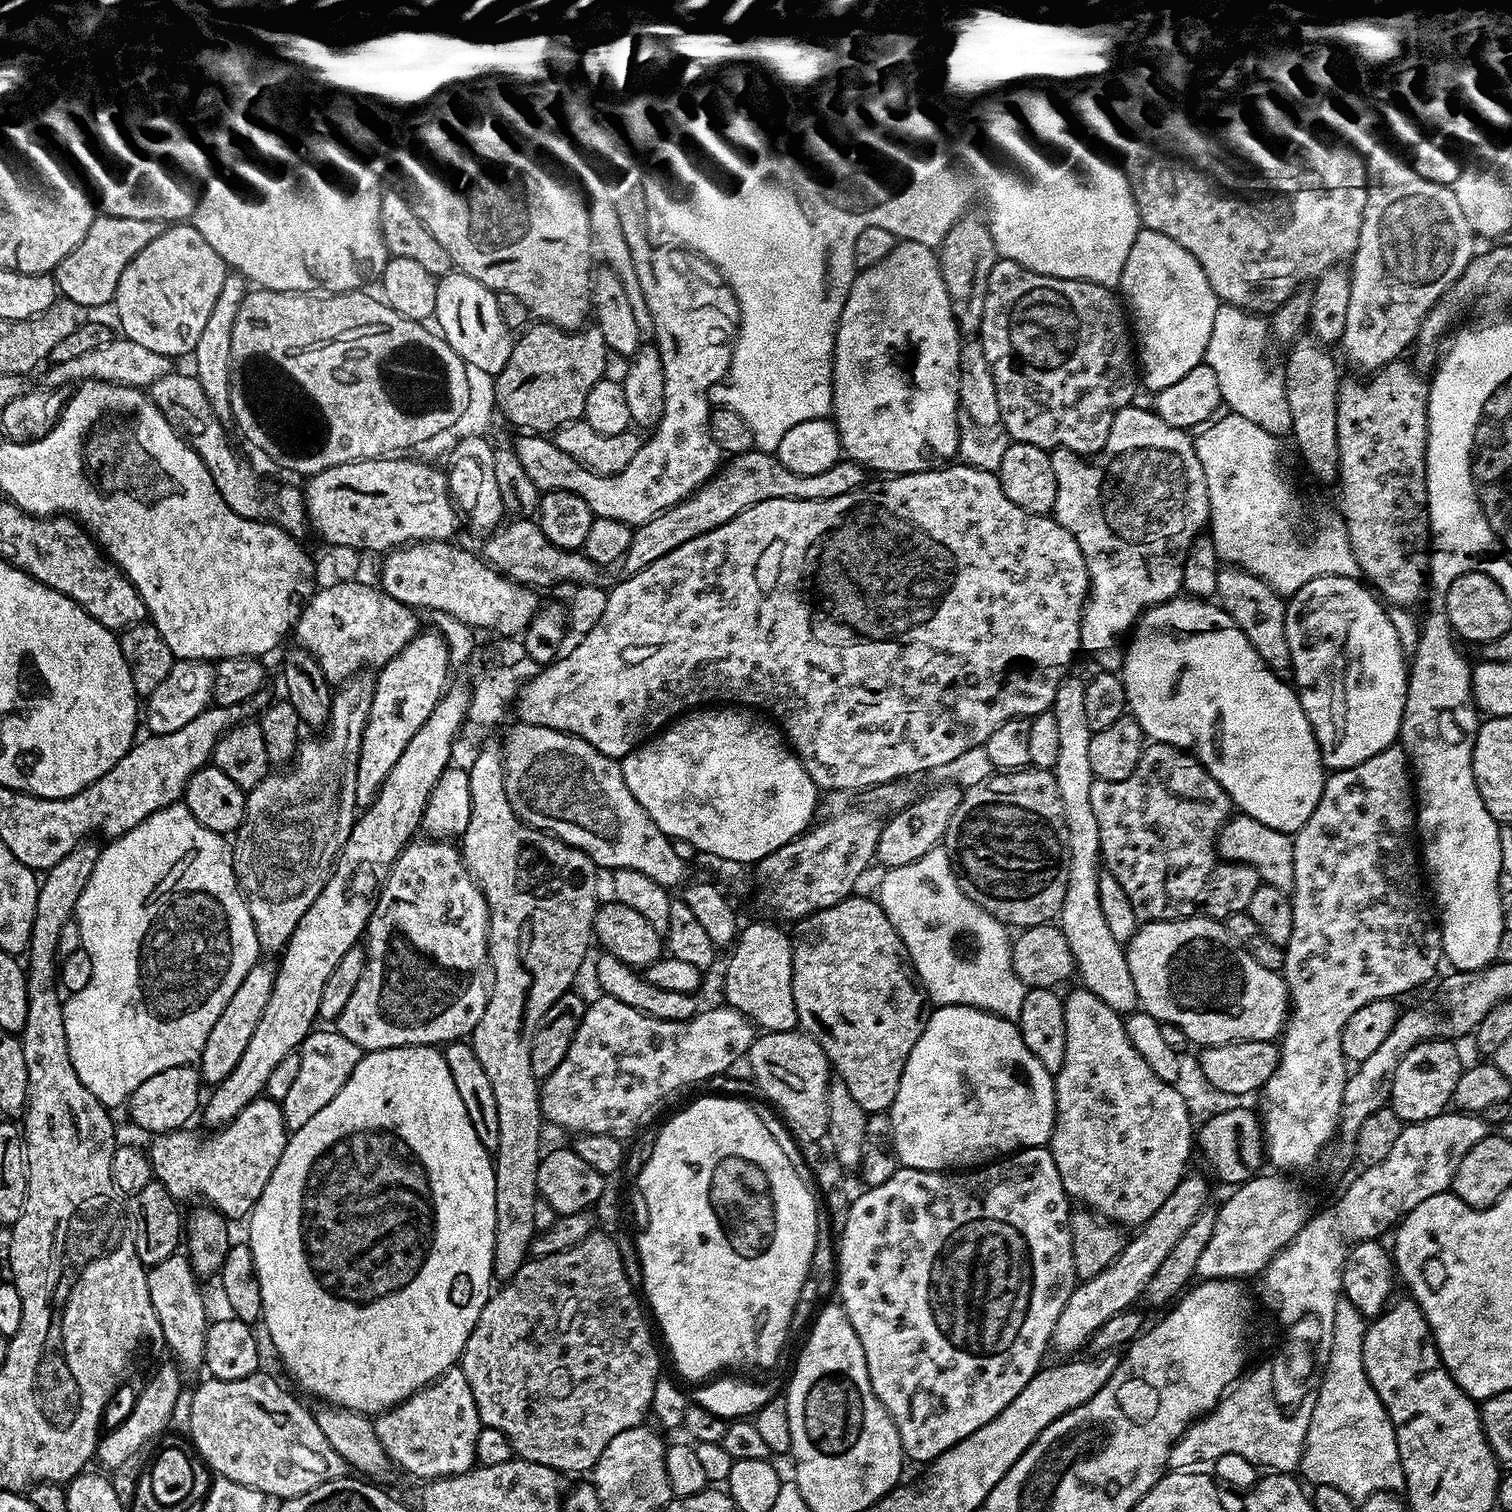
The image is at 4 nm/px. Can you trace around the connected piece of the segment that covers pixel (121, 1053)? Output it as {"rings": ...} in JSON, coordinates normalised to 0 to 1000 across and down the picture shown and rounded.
{"rings":[[[117,530],[112,534],[108,534],[99,541],[97,541],[89,549],[72,555],[66,562],[66,567],[62,573],[62,578],[60,578],[60,583],[57,583],[57,589],[50,597],[50,610],[53,613],[53,626],[60,634],[61,644],[60,649],[54,652],[54,655],[47,657],[42,662],[42,678],[44,679],[44,689],[46,702],[49,702],[49,710],[54,713],[54,718],[65,726],[69,732],[76,734],[77,732],[84,731],[85,728],[97,716],[97,713],[102,713],[102,710],[107,710],[107,708],[117,706],[121,704],[129,704],[134,697],[134,692],[136,692],[136,687],[149,663],[152,663],[155,655],[160,650],[160,647],[173,634],[173,628],[171,623],[171,618],[168,615],[168,610],[165,607],[164,597],[161,596],[161,591],[156,584],[156,577],[153,574],[153,562],[151,556],[142,549],[136,549],[128,538]]]}

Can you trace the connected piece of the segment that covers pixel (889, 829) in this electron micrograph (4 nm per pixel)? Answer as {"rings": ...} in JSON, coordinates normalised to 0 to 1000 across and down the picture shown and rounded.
{"rings":[[[627,519],[620,521],[614,526],[604,528],[599,534],[591,536],[588,542],[585,542],[582,546],[581,560],[579,560],[579,571],[583,571],[583,575],[602,573],[602,570],[607,570],[610,565],[620,560],[624,556],[626,549],[628,546],[628,541],[631,541],[631,536],[634,536],[636,524],[634,521]]]}

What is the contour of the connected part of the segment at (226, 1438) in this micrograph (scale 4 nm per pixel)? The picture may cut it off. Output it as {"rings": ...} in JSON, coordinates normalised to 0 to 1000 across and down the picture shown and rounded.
{"rings":[[[173,906],[165,909],[159,913],[142,913],[135,911],[135,913],[130,917],[127,921],[127,927],[124,929],[124,947],[126,954],[130,960],[132,961],[132,965],[143,976],[149,976],[153,978],[155,981],[159,981],[161,983],[166,984],[168,986],[174,987],[175,990],[183,989],[183,993],[187,993],[193,992],[195,989],[202,988],[205,985],[210,984],[213,980],[216,979],[222,979],[224,976],[228,976],[229,969],[228,965],[224,962],[224,959],[221,959],[221,956],[218,956],[218,954],[216,954],[216,948],[213,948],[213,946],[210,946],[210,940],[208,936],[206,933],[203,934],[184,913],[180,910],[177,910],[177,907]]]}

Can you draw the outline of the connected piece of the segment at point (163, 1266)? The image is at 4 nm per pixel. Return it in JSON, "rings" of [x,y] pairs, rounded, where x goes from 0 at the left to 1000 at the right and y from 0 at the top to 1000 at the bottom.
{"rings":[[[117,829],[99,838],[97,842],[99,861],[103,870],[103,878],[108,883],[108,889],[114,894],[113,899],[122,908],[133,907],[138,874],[134,862],[135,856],[130,842],[127,841],[126,833],[124,830]]]}

